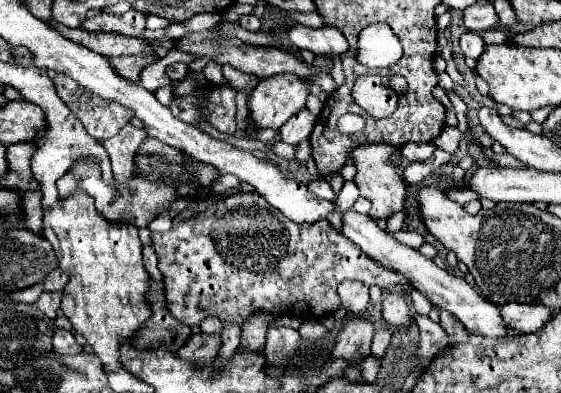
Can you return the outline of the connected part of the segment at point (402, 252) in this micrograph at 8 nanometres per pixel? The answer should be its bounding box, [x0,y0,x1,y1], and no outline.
[343,211,523,339]

